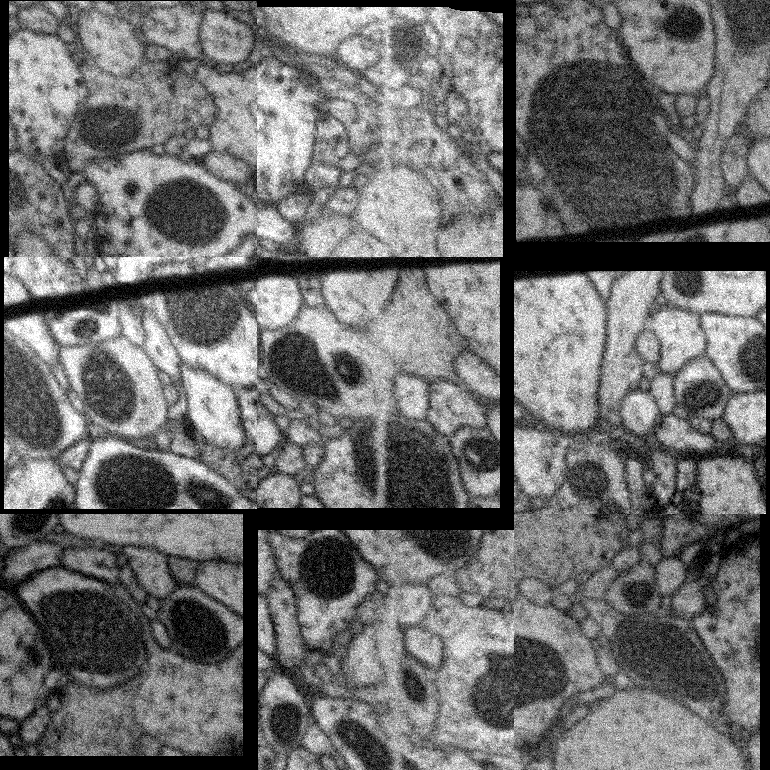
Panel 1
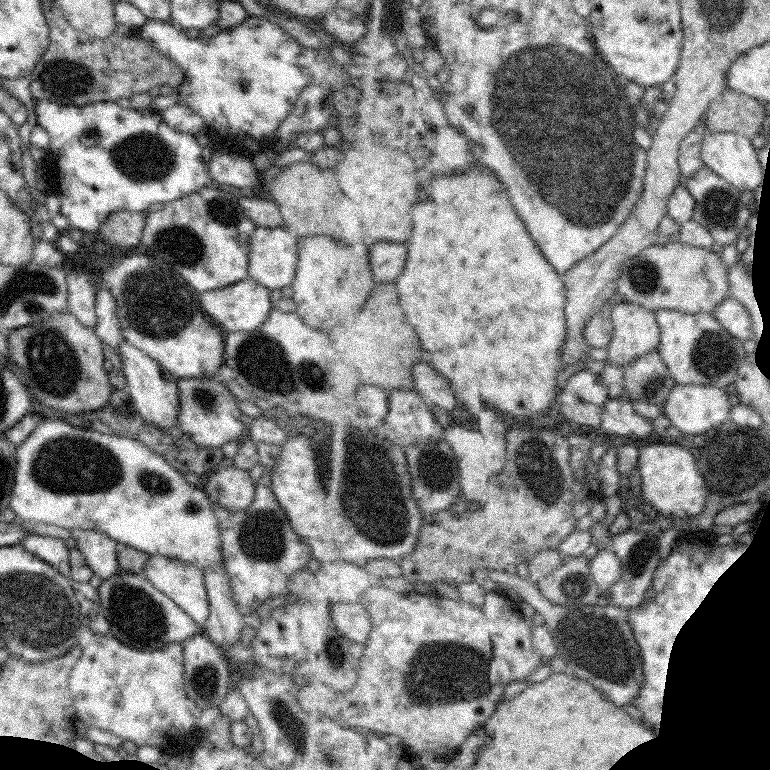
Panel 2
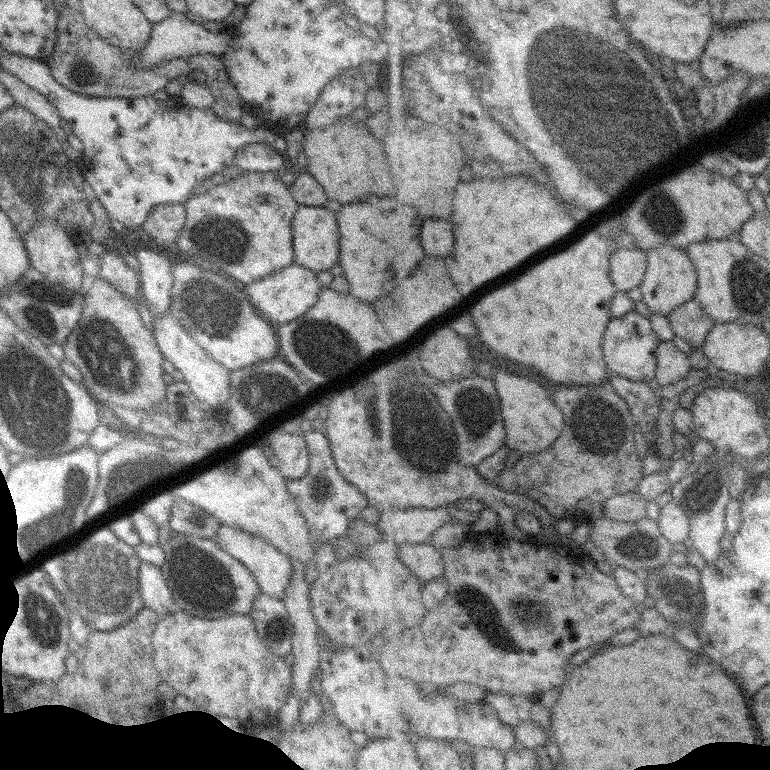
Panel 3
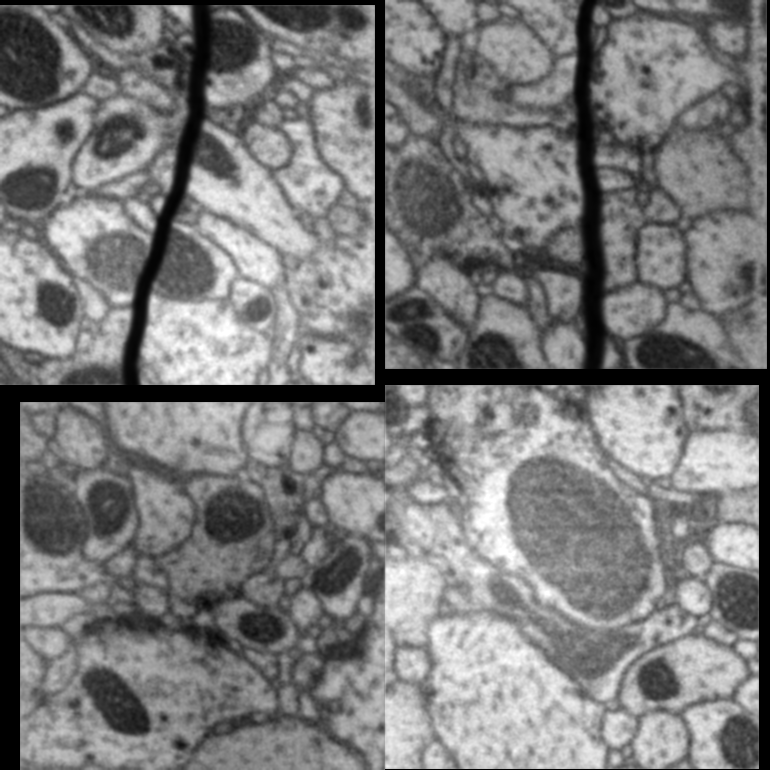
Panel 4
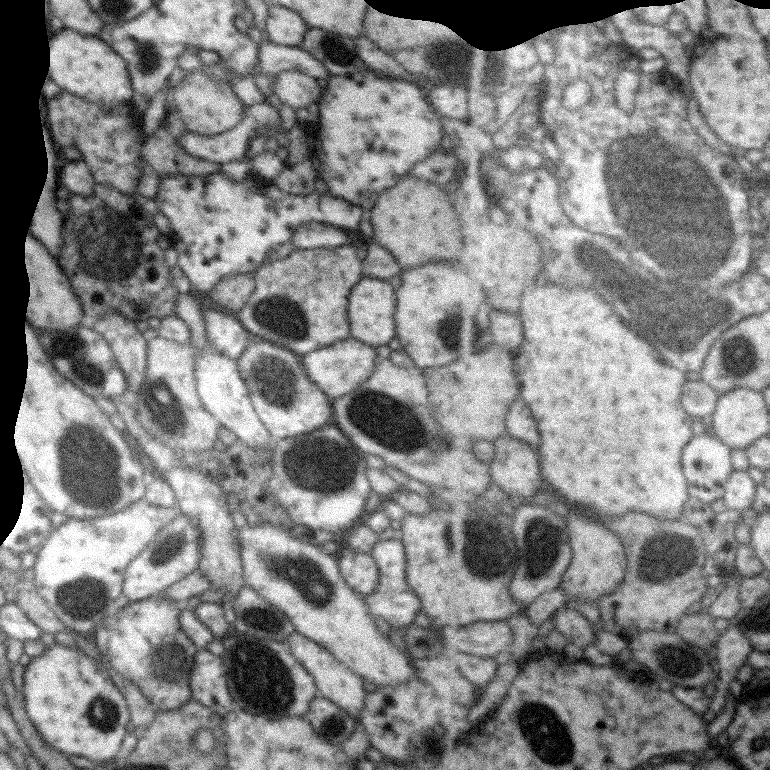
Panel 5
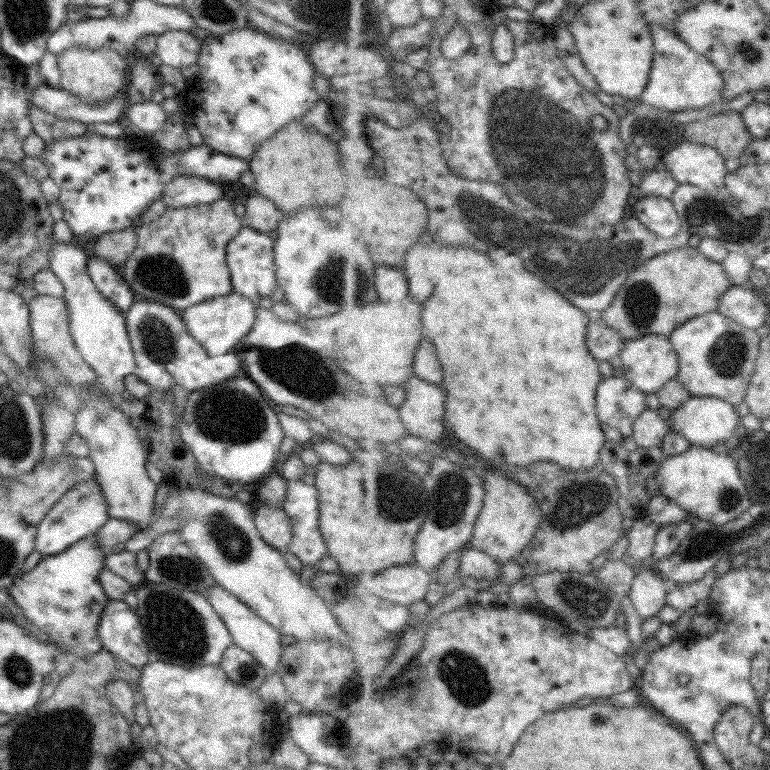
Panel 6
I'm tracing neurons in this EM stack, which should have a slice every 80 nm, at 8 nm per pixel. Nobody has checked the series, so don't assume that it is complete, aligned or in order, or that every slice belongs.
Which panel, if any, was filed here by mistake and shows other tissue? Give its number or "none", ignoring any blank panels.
none

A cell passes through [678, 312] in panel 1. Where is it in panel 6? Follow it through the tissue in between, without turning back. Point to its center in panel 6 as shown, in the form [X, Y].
[649, 363]

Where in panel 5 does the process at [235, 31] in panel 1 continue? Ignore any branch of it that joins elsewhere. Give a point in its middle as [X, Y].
[297, 91]

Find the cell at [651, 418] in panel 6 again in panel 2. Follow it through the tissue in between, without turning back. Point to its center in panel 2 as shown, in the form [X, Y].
[621, 418]

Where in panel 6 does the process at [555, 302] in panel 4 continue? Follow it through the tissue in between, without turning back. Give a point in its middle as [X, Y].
[102, 274]

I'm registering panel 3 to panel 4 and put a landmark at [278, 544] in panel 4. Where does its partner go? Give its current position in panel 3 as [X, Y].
[644, 460]

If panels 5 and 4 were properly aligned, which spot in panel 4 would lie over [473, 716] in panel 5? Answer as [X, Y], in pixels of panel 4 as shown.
[41, 687]

